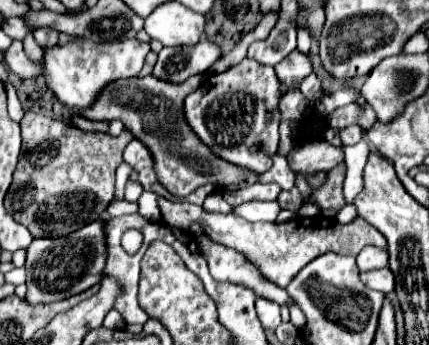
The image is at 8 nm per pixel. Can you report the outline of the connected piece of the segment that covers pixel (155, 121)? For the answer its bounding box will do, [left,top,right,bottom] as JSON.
[72,75,256,197]

